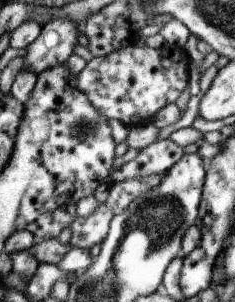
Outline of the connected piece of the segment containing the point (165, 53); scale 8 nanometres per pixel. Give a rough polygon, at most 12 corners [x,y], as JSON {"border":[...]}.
{"border":[[182,47],[93,58],[77,89],[128,129],[151,124],[189,81]]}

